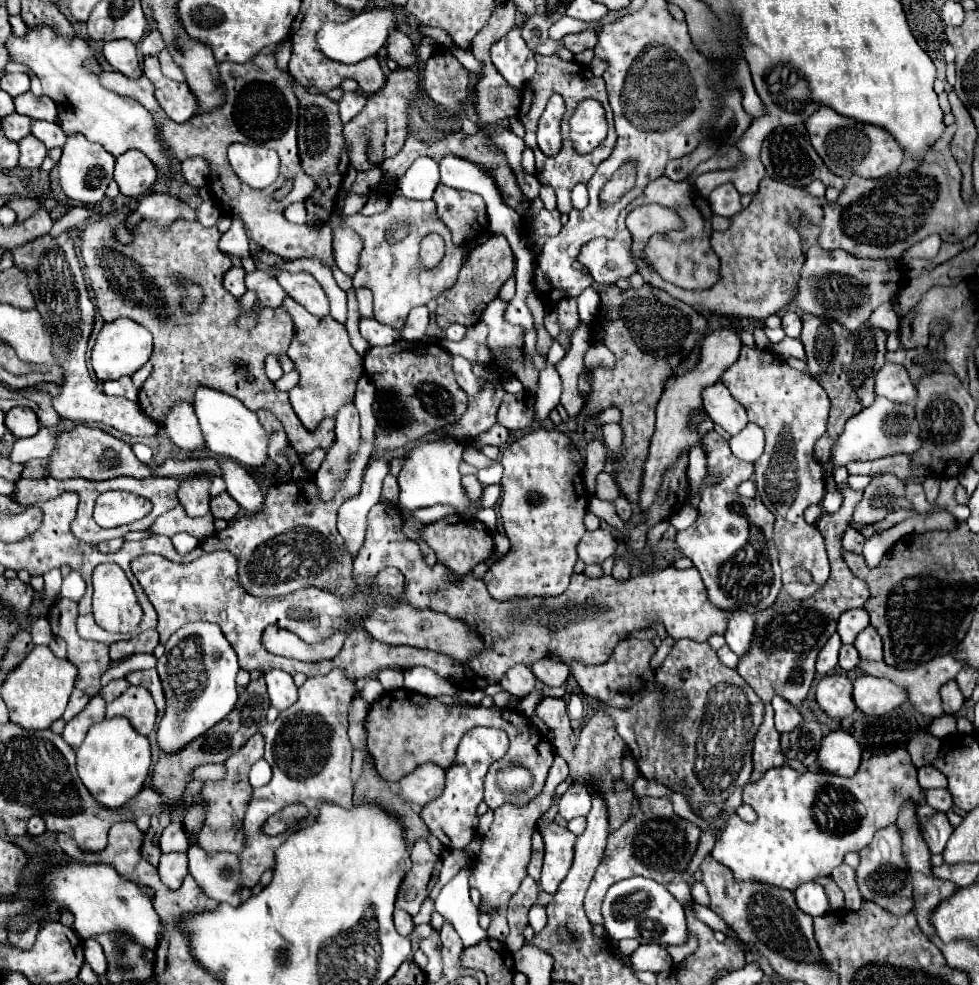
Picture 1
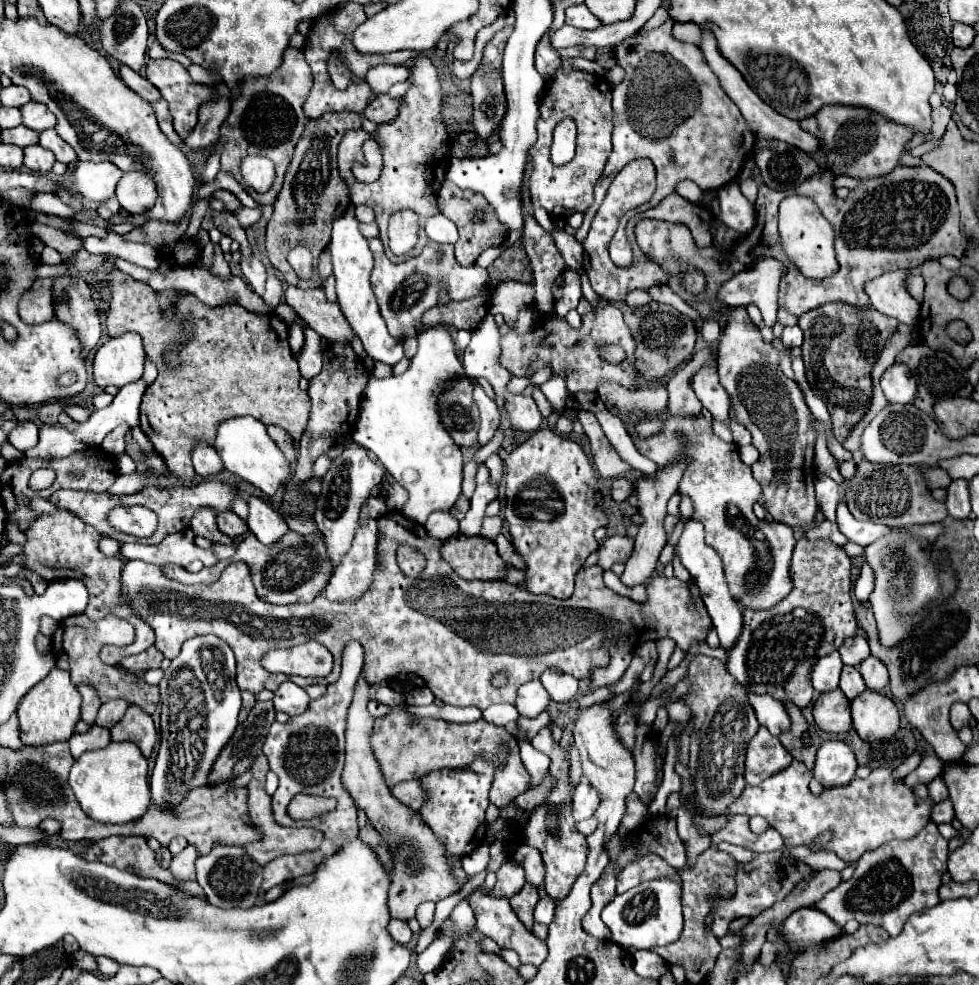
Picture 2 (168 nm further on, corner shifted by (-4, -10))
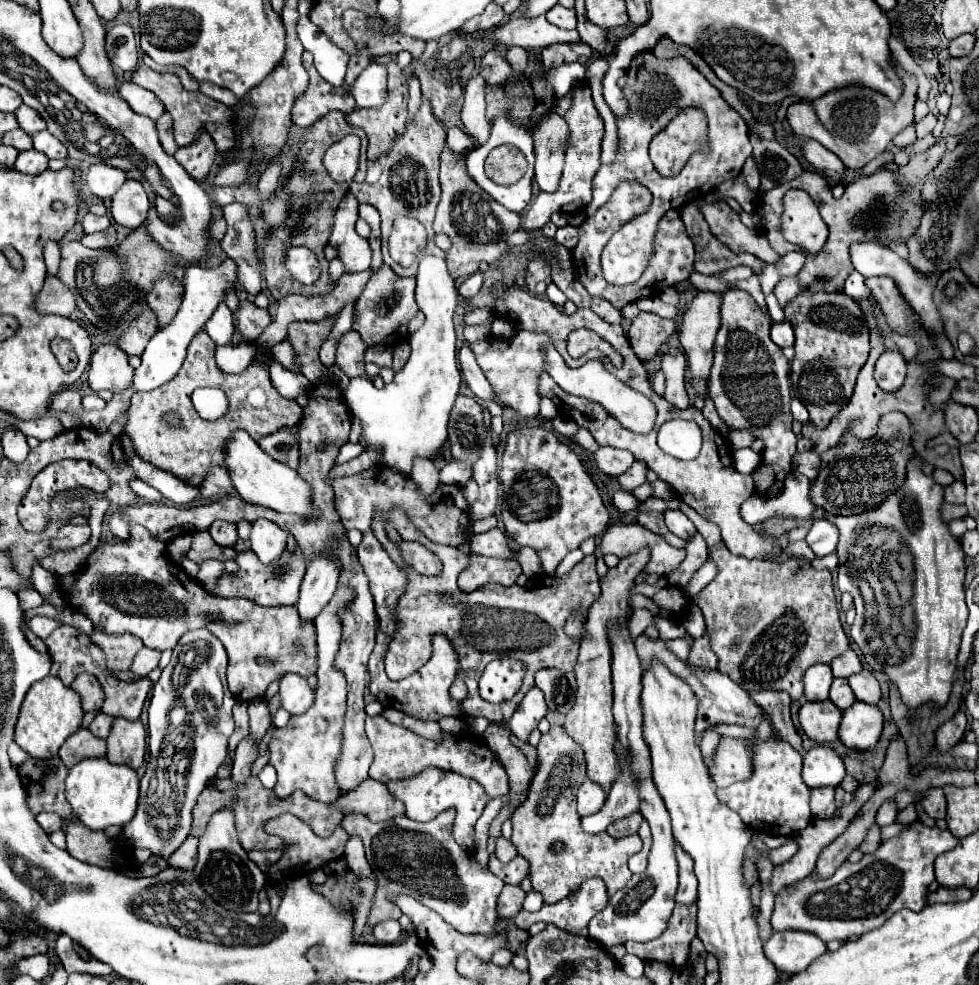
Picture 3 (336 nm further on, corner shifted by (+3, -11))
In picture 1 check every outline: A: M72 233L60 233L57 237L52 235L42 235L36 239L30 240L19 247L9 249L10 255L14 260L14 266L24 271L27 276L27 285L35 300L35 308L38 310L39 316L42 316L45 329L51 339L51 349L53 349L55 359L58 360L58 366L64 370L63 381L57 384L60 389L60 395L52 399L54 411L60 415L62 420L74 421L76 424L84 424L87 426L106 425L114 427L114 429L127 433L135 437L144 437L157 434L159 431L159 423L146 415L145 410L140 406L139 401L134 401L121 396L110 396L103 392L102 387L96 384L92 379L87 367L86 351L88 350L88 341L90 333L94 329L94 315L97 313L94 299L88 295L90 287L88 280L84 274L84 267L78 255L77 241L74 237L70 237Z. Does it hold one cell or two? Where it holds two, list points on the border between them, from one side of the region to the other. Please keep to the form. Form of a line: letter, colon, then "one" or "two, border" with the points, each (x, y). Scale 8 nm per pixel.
A: one

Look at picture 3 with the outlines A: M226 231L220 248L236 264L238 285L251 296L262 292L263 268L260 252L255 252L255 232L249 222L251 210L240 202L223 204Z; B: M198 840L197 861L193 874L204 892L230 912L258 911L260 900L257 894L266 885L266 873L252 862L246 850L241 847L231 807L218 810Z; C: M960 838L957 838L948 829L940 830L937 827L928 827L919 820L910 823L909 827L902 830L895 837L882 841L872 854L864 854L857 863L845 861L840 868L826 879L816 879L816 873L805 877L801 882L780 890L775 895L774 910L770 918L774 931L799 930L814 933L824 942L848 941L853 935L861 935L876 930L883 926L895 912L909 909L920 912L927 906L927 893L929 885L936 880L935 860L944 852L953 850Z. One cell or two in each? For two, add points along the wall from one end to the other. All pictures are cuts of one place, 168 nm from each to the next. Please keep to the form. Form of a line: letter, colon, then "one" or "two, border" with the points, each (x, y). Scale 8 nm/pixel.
A: one
B: one
C: one

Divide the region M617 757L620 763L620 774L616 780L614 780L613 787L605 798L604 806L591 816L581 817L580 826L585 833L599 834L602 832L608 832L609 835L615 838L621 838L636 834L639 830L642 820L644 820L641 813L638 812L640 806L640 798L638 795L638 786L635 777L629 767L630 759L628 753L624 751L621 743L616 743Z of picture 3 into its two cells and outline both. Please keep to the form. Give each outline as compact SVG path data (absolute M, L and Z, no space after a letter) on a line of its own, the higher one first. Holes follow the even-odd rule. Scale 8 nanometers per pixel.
M616 743L620 774L605 798L604 806L591 816L581 817L580 826L585 833L599 834L620 818L639 810L640 798L635 777L629 767L630 759L621 743Z
M635 811L634 813L629 814L627 817L620 818L620 820L613 822L607 828L607 832L609 835L614 836L615 838L636 834L642 820L644 820L644 818L641 813Z

